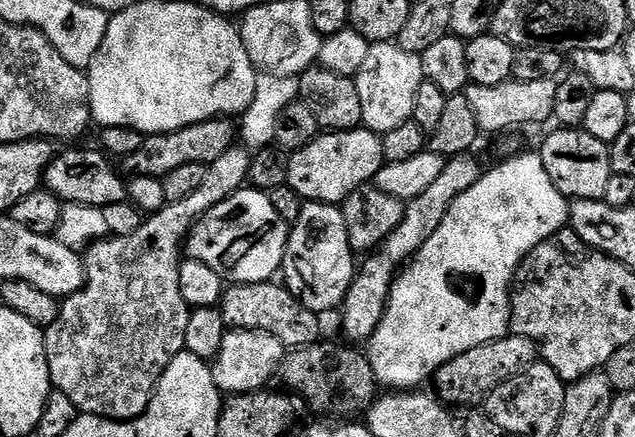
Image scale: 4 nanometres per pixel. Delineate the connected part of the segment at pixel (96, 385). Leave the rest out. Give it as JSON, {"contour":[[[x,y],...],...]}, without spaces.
{"contour":[[[243,145],[226,149],[218,161],[207,164],[202,186],[190,197],[167,203],[158,213],[147,216],[134,233],[97,239],[83,252],[84,285],[61,302],[60,316],[44,331],[52,386],[74,401],[77,412],[123,421],[137,419],[148,408],[166,365],[186,348],[190,308],[182,297],[182,285],[178,285],[182,248],[192,227],[207,211],[248,183],[252,158]]]}

